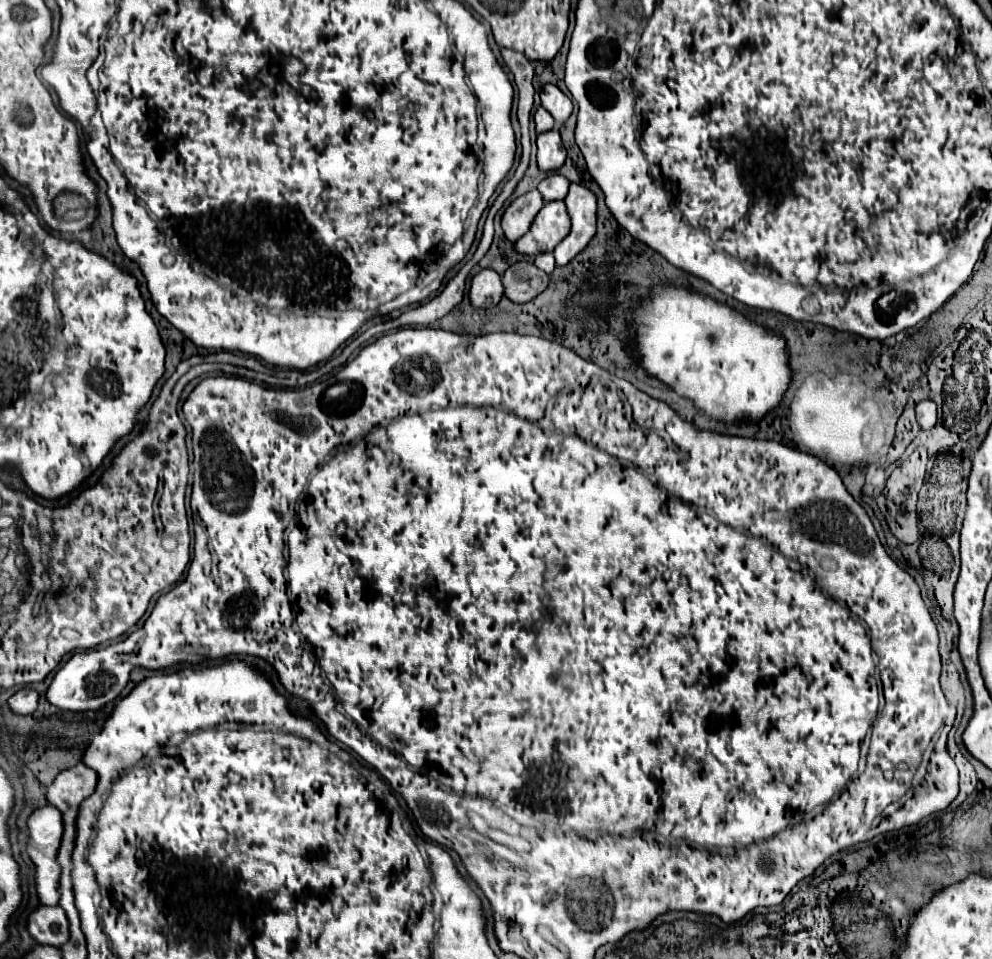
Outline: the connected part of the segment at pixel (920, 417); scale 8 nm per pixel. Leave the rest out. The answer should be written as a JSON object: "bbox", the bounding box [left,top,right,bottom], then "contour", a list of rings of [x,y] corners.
{"bbox":[917,399,937,429],"contour":[[[923,399],[917,405],[917,421],[921,425],[921,429],[931,429],[937,421],[937,405],[933,399]]]}

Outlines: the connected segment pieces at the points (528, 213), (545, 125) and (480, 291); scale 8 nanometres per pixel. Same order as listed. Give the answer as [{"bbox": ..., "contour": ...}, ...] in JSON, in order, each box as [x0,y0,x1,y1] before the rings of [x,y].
[{"bbox":[501,189,545,241],"contour":[[[537,189],[529,191],[523,197],[517,197],[505,211],[501,225],[505,231],[505,237],[509,241],[519,241],[533,225],[537,213],[541,211],[541,207],[545,205],[545,199],[541,193],[537,193]]]},{"bbox":[535,107,555,133],"contour":[[[539,107],[539,109],[535,111],[535,125],[537,125],[537,133],[543,133],[543,131],[553,129],[553,127],[555,127],[555,121],[553,121],[553,117],[549,115],[547,109]]]},{"bbox":[469,267,505,309],"contour":[[[487,267],[473,277],[469,297],[471,297],[473,307],[487,309],[487,307],[497,305],[503,299],[503,293],[505,293],[505,287],[503,287],[501,275],[495,269]]]}]

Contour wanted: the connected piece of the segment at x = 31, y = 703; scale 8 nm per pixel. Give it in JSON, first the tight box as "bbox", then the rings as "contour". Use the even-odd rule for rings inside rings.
{"bbox":[9,689,39,715],"contour":[[[19,689],[11,699],[9,699],[9,707],[15,711],[15,713],[21,713],[21,715],[29,715],[29,713],[35,713],[37,707],[39,707],[39,693],[35,689]]]}

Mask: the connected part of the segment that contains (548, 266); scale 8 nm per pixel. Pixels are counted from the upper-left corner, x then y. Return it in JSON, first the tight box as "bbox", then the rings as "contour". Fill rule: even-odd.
{"bbox":[535,253,555,273],"contour":[[[541,253],[541,255],[535,257],[535,265],[539,269],[543,269],[545,273],[553,273],[553,269],[555,269],[555,257],[551,253]]]}

